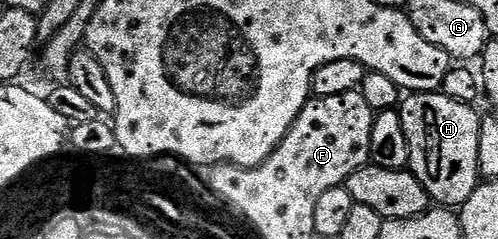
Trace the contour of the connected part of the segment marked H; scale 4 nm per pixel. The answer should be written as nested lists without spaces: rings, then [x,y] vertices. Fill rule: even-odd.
[[[418,91],[415,93],[408,93],[400,100],[398,108],[400,116],[402,117],[402,129],[406,129],[406,141],[410,145],[410,157],[408,158],[408,167],[418,177],[418,181],[422,181],[422,185],[426,189],[429,200],[433,204],[439,205],[444,209],[459,209],[462,204],[470,197],[470,193],[474,193],[474,189],[480,186],[482,180],[480,177],[480,170],[478,169],[478,133],[480,132],[480,125],[482,122],[481,116],[476,116],[477,108],[470,103],[463,103],[462,101],[454,101],[450,97],[446,97],[442,93],[435,91]]]

